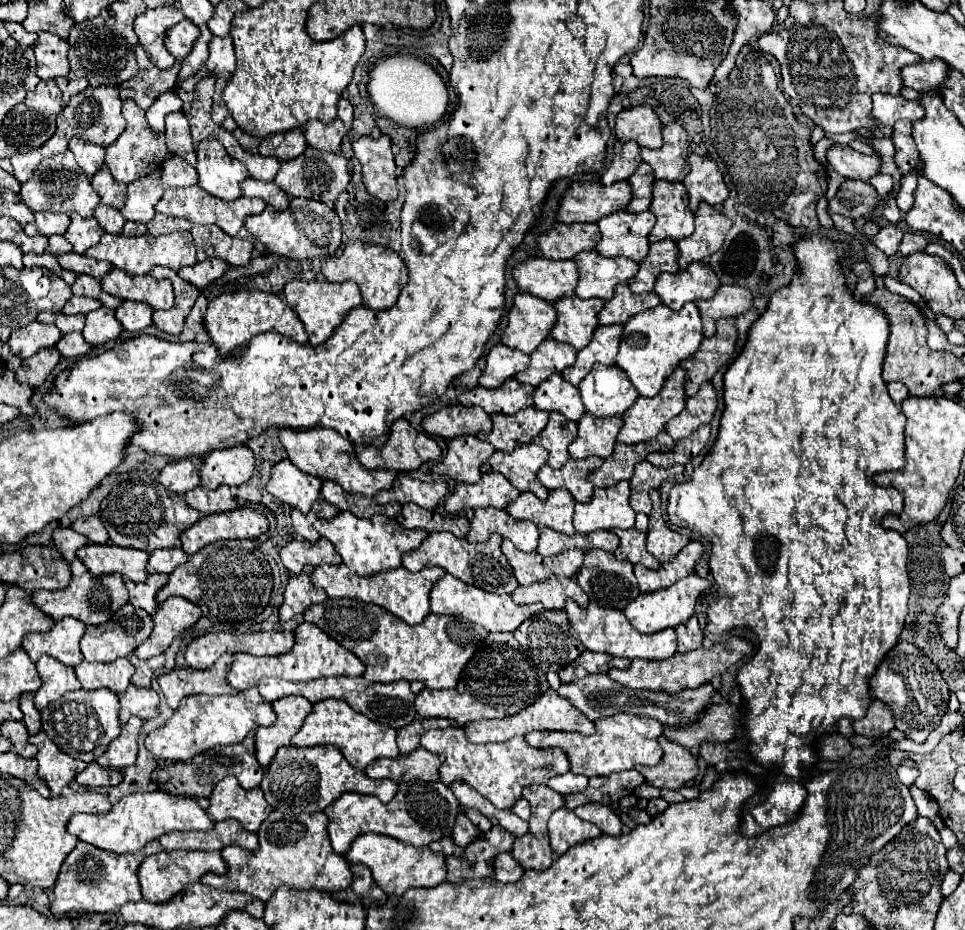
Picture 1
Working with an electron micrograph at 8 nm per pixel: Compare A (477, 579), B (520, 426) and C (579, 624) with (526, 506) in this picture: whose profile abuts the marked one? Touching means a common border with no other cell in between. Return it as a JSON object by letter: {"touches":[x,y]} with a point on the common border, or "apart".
{"A":"apart","B":"apart","C":"apart"}

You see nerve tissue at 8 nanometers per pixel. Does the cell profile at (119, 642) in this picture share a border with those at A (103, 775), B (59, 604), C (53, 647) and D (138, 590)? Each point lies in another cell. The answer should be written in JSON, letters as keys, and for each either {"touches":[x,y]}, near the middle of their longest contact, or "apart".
{"A":"apart","B":{"touches":[107,619]},"C":{"touches":[79,643]},"D":{"touches":[139,608]}}

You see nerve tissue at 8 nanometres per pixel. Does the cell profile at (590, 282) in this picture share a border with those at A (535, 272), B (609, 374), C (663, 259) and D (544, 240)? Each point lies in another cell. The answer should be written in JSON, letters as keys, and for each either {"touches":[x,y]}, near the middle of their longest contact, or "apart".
{"A":{"touches":[578,274]},"B":"apart","C":{"touches":[635,274]},"D":{"touches":[583,251]}}

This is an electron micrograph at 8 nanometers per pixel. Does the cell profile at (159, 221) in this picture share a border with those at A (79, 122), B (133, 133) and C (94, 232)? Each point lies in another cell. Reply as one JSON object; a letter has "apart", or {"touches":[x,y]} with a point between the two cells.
{"A":"apart","B":"apart","C":"apart"}

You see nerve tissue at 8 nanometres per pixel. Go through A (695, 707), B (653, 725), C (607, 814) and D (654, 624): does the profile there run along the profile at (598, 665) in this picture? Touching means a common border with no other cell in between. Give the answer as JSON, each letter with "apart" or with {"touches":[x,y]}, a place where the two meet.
{"A":{"touches":[585,675]},"B":"apart","C":"apart","D":"apart"}

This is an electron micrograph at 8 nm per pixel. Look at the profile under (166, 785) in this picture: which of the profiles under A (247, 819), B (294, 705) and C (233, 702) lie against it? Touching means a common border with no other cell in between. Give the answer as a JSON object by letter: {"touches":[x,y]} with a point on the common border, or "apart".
{"A":{"touches":[238,783]},"B":{"touches":[254,751]},"C":{"touches":[205,751]}}

